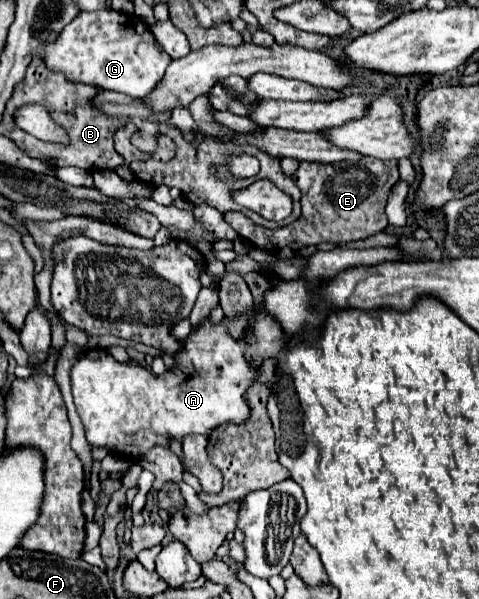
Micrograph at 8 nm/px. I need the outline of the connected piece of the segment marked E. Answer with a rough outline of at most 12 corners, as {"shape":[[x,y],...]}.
{"shape":[[396,160],[300,162],[302,216],[268,230],[224,220],[266,252],[388,226]]}

